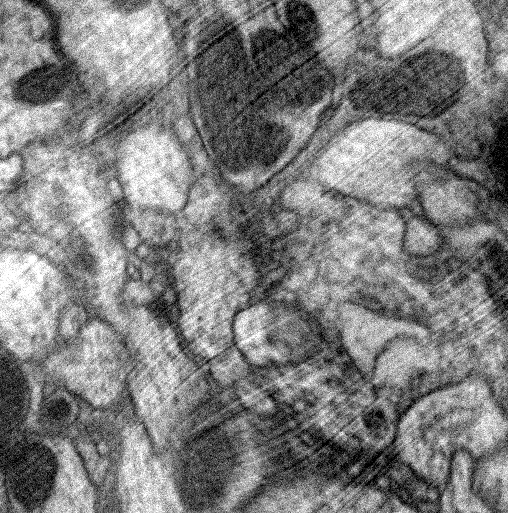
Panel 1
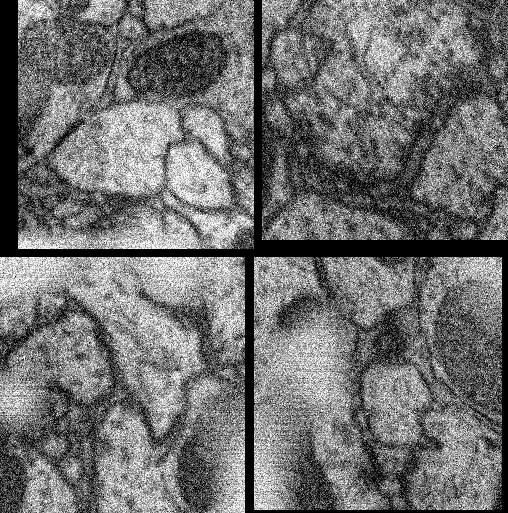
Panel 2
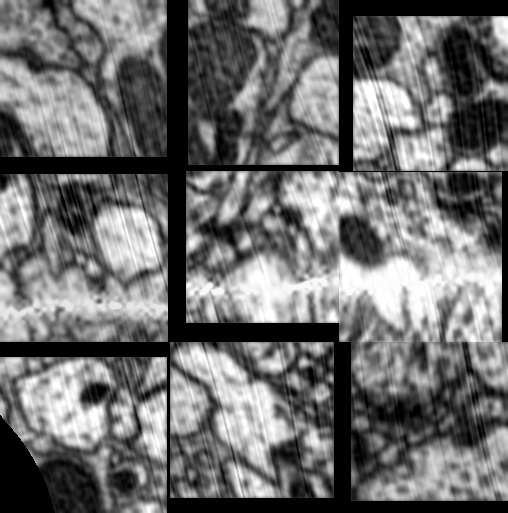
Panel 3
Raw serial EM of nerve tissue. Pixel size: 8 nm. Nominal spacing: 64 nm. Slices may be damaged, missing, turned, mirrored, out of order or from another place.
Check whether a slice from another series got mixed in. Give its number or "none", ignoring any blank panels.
none

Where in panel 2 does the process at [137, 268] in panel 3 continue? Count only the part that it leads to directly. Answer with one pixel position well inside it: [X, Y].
[393, 397]

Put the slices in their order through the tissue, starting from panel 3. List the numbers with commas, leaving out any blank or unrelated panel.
3, 1, 2

